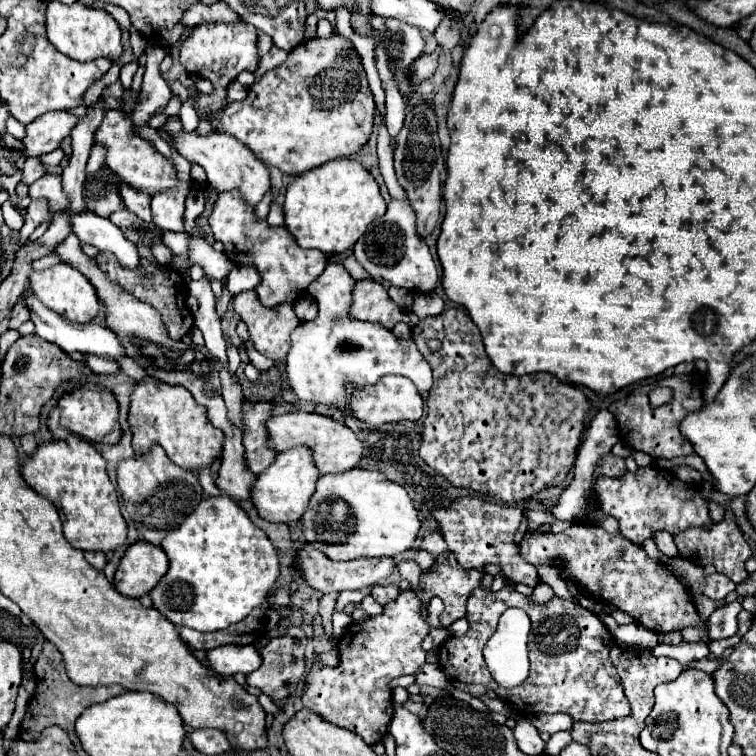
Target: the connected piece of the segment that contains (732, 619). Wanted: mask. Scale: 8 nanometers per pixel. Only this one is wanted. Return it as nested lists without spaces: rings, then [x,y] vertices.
[[[725,604],[719,606],[711,616],[709,616],[709,640],[721,640],[737,634],[737,614],[741,612],[741,604]]]

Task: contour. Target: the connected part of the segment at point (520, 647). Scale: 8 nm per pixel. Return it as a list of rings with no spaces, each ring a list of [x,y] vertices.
[[[509,608],[509,610],[505,610],[501,614],[497,632],[489,638],[489,642],[485,646],[487,668],[489,668],[491,676],[493,676],[493,680],[501,688],[515,688],[515,686],[523,684],[525,678],[527,678],[527,674],[529,674],[529,658],[527,658],[529,628],[531,628],[529,616],[521,608]]]

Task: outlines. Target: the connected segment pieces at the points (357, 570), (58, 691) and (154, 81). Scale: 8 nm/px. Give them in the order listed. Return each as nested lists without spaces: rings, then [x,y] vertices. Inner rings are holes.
[[[311,544],[299,548],[299,558],[301,558],[301,568],[307,584],[315,588],[317,592],[331,594],[331,592],[343,592],[343,590],[361,590],[361,588],[371,588],[381,582],[385,582],[393,570],[397,568],[395,558],[355,558],[349,562],[335,562],[327,558],[323,552],[311,548]]]
[[[45,642],[43,644],[43,650],[35,662],[35,682],[37,682],[37,688],[35,688],[35,694],[33,694],[33,702],[29,704],[29,712],[27,712],[27,718],[25,718],[25,724],[23,724],[23,730],[21,730],[21,738],[31,742],[31,740],[37,740],[37,736],[41,734],[43,728],[51,726],[51,724],[57,724],[57,726],[63,726],[69,736],[73,738],[75,736],[75,722],[77,718],[83,714],[85,708],[89,708],[91,704],[99,704],[99,702],[107,702],[109,698],[113,696],[119,696],[123,694],[123,686],[77,686],[73,684],[67,674],[65,674],[65,664],[63,664],[63,658],[61,658],[61,652],[57,650],[57,646],[53,646],[51,642]],[[49,662],[55,662],[59,664],[59,670],[49,670],[47,664]]]
[[[149,44],[145,54],[147,54],[147,66],[145,66],[145,76],[143,76],[143,84],[141,84],[141,104],[139,104],[139,110],[135,110],[135,114],[133,114],[135,128],[143,122],[149,122],[153,112],[161,106],[167,106],[167,102],[169,102],[169,98],[167,98],[169,86],[159,72],[159,64],[165,58],[167,50],[163,50],[161,46]]]

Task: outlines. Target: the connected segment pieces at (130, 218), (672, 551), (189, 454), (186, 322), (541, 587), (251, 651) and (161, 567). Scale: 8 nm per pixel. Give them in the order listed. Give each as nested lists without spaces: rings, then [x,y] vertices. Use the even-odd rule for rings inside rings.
[[[119,210],[115,212],[109,220],[113,220],[113,224],[135,244],[143,244],[147,248],[153,248],[155,242],[161,242],[163,232],[159,228],[155,228],[155,224],[151,222],[143,222],[139,216],[127,212],[127,210]]]
[[[659,532],[659,534],[653,534],[653,540],[655,540],[657,548],[659,548],[665,556],[669,556],[669,558],[679,556],[677,544],[675,544],[675,540],[673,540],[673,536],[671,536],[669,532]]]
[[[145,378],[139,382],[131,392],[129,422],[133,430],[133,450],[137,456],[149,454],[151,448],[159,444],[171,462],[185,470],[197,472],[211,466],[223,452],[223,432],[209,422],[207,410],[203,410],[203,406],[191,398],[191,392],[181,386],[171,386],[155,378]]]
[[[103,252],[97,254],[95,262],[107,274],[109,280],[119,284],[125,292],[129,292],[137,300],[151,304],[161,314],[163,324],[165,324],[165,328],[167,328],[167,332],[173,340],[181,340],[185,334],[189,334],[193,330],[193,316],[191,316],[191,310],[185,304],[187,284],[185,284],[183,276],[179,272],[169,270],[169,268],[165,272],[161,272],[153,264],[149,264],[145,258],[141,258],[139,270],[127,270],[123,266],[119,266],[119,262],[115,262],[115,258],[111,258],[111,254],[103,254]]]
[[[539,582],[539,584],[533,588],[533,596],[531,596],[531,598],[533,598],[533,602],[537,602],[537,604],[547,604],[553,596],[555,596],[555,594],[553,594],[551,586]]]
[[[225,644],[213,650],[207,650],[205,662],[217,674],[249,674],[249,670],[259,668],[259,650],[255,646],[235,646]]]
[[[145,540],[127,548],[121,564],[115,572],[115,588],[129,598],[141,598],[149,594],[163,574],[167,574],[169,558],[159,548]]]

